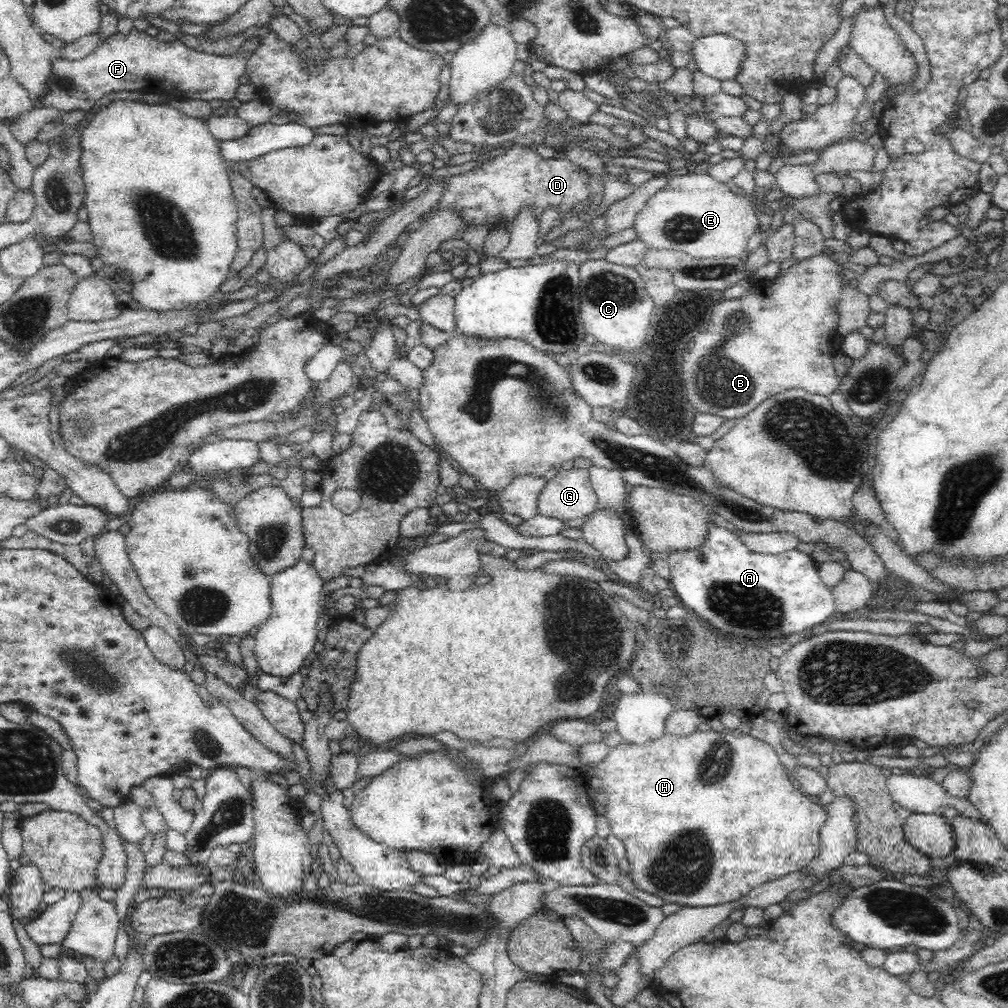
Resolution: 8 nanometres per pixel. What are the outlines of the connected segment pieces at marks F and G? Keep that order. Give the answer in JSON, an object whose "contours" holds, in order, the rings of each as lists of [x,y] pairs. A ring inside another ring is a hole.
{"contours":[[[[136,28],[133,30],[134,32],[128,36],[117,32],[116,36],[100,42],[86,58],[76,60],[53,58],[50,94],[42,98],[39,106],[50,106],[64,112],[89,111],[103,96],[118,91],[138,91],[142,94],[160,95],[170,99],[204,100],[213,104],[227,104],[235,98],[236,89],[240,86],[240,78],[246,75],[246,58],[250,58],[260,44],[258,39],[247,41],[236,55],[228,57],[194,51],[179,40],[158,42],[155,37],[148,36],[146,32],[140,34],[136,32]]],[[[560,469],[546,482],[538,498],[542,516],[562,522],[589,517],[597,510],[598,498],[589,479],[589,469]]]]}

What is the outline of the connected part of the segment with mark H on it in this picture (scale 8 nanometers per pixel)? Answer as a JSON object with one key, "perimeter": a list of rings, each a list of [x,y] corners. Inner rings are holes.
{"perimeter":[[[694,732],[694,734],[662,734],[662,738],[654,738],[644,743],[622,742],[615,748],[609,748],[606,758],[594,764],[595,780],[600,790],[604,791],[607,803],[603,809],[605,817],[610,823],[612,833],[624,843],[626,858],[631,864],[629,876],[638,890],[650,892],[660,896],[664,903],[680,904],[682,907],[711,907],[723,905],[743,896],[762,883],[767,883],[807,867],[816,857],[820,849],[820,828],[827,819],[827,810],[822,805],[814,804],[810,797],[804,798],[788,780],[786,770],[782,768],[776,752],[764,744],[764,741],[756,740],[751,735],[732,736],[732,733],[720,732]],[[706,798],[738,798],[726,804],[720,800],[706,800]]]}

